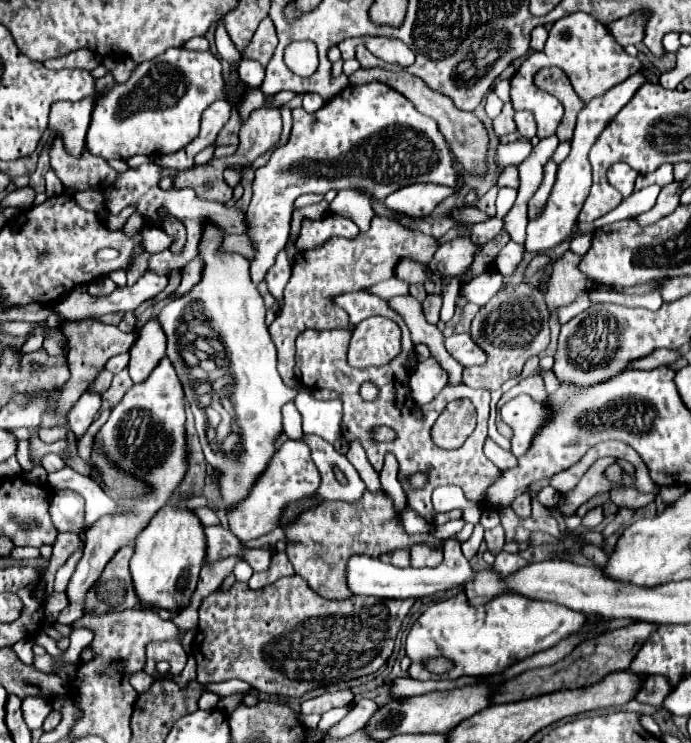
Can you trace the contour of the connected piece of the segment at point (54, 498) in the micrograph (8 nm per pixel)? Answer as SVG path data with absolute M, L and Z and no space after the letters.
M69 489L53 491L53 495L51 495L51 519L53 519L53 525L59 531L85 533L89 527L85 525L83 507L85 507L85 501L83 501L83 497L79 493L69 491Z

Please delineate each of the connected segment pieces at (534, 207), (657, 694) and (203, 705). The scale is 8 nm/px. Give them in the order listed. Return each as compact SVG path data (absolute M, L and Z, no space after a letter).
M545 167L543 183L541 183L537 193L529 201L529 219L537 219L539 217L539 213L543 211L543 207L547 203L547 197L551 193L551 189L553 189L553 183L555 183L555 171L551 167Z
M647 675L643 679L643 683L639 685L635 699L639 703L649 703L653 707L661 707L663 699L667 697L669 691L671 691L671 687L669 687L667 679L663 679L661 675Z
M204 692L198 701L198 707L202 710L214 709L220 699L220 696L211 692Z

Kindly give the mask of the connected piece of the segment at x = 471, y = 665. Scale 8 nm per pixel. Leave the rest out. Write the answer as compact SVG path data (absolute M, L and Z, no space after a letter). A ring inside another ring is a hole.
M461 591L455 597L431 605L411 627L405 643L407 657L411 659L407 673L419 681L501 673L517 661L555 647L561 639L575 633L583 621L583 613L546 601L531 601L521 595L499 595L483 607L473 607ZM435 657L447 657L453 661L453 669L443 675L427 671L423 663Z

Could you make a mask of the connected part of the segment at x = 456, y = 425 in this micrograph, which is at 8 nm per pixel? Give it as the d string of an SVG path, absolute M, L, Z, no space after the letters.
M469 399L451 401L431 429L435 445L441 449L457 449L475 429L475 407Z

